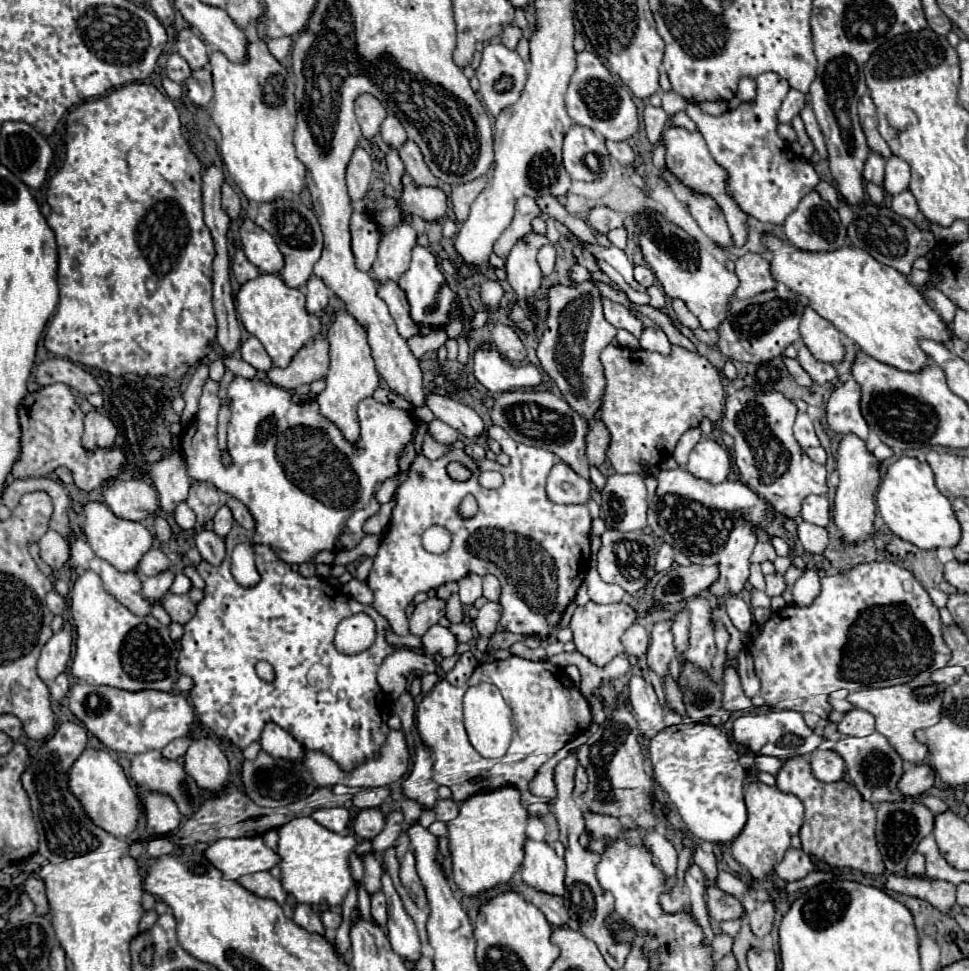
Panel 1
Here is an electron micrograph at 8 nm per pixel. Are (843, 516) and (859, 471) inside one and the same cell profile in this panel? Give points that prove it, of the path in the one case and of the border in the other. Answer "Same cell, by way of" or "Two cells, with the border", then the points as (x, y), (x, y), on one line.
Same cell, by way of (856, 494)

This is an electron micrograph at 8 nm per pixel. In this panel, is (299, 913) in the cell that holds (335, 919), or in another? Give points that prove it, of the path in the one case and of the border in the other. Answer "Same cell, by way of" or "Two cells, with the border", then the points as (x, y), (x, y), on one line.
Two cells, with the border (320, 912), (322, 922), (324, 923), (324, 926), (327, 928), (327, 931), (329, 933)

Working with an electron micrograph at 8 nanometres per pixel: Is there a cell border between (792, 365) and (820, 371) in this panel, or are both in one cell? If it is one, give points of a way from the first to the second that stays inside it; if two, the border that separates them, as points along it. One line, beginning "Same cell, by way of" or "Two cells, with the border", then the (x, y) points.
Two cells, with the border (797, 359), (798, 362), (802, 365), (802, 368), (804, 368), (804, 370), (808, 372), (810, 378), (815, 383)

